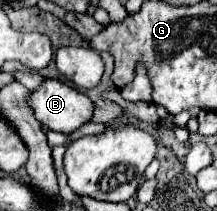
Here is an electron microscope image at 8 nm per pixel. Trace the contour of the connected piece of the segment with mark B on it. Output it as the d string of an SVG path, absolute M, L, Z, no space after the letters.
M45 78L25 102L43 126L57 132L73 132L93 114L93 102L57 78Z

